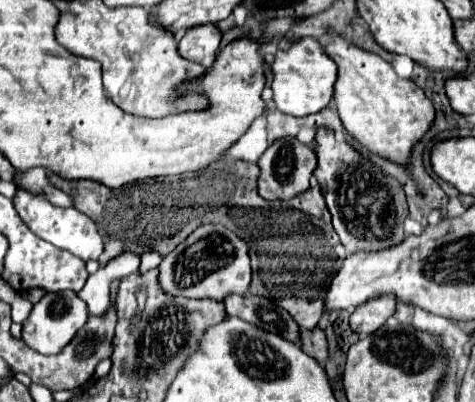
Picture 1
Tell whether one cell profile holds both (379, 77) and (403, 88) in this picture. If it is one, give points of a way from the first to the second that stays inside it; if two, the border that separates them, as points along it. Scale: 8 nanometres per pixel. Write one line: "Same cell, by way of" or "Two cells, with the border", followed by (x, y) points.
Same cell, by way of (387, 90)

